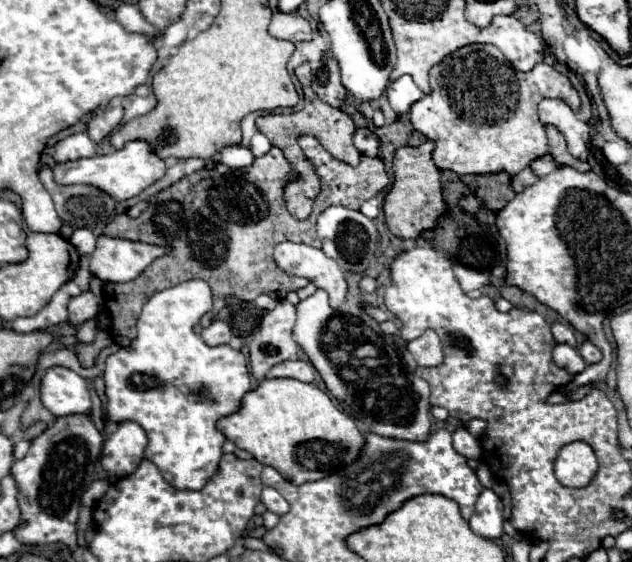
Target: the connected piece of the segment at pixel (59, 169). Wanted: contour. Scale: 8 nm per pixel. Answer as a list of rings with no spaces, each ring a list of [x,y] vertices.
[[[128,141],[122,149],[108,153],[108,155],[96,155],[88,159],[58,163],[54,167],[54,181],[60,185],[72,185],[72,183],[86,183],[102,189],[104,193],[112,195],[116,201],[124,201],[130,197],[136,197],[146,187],[156,183],[166,175],[166,161],[162,157],[156,157],[148,141]]]

